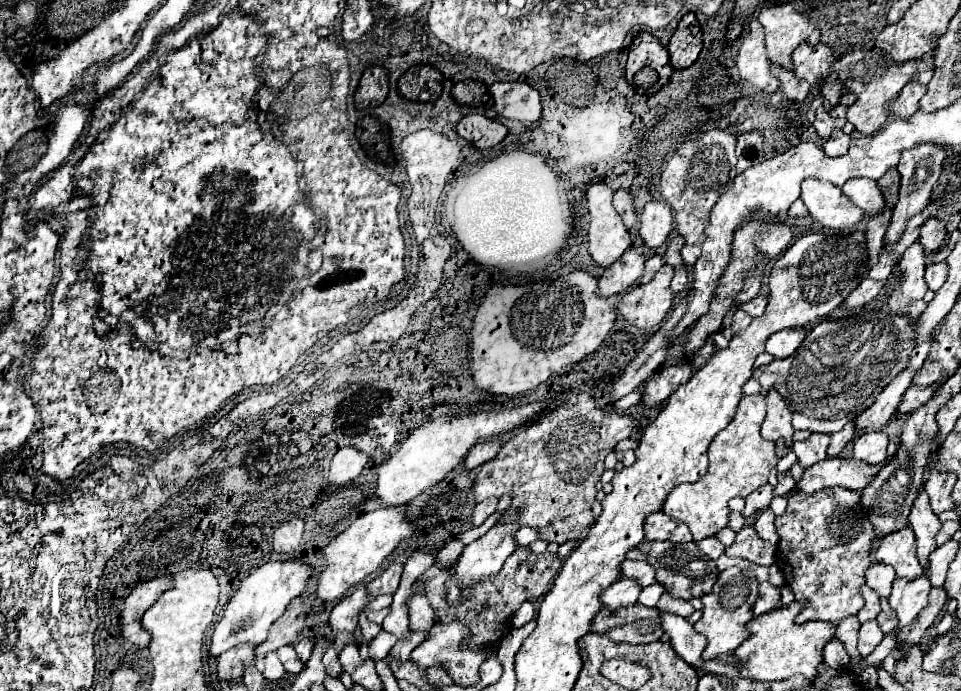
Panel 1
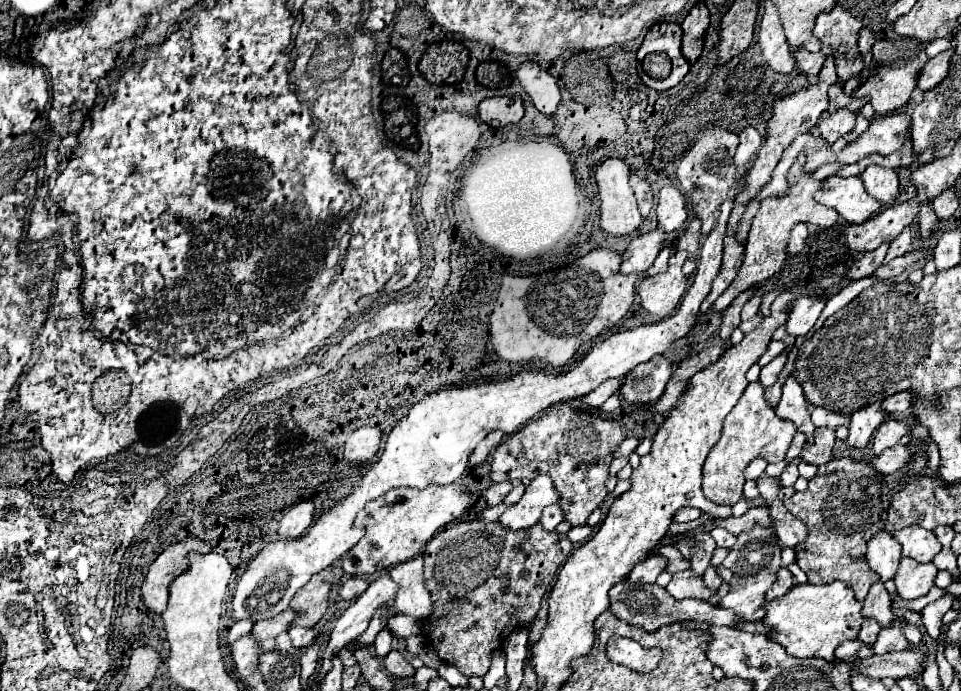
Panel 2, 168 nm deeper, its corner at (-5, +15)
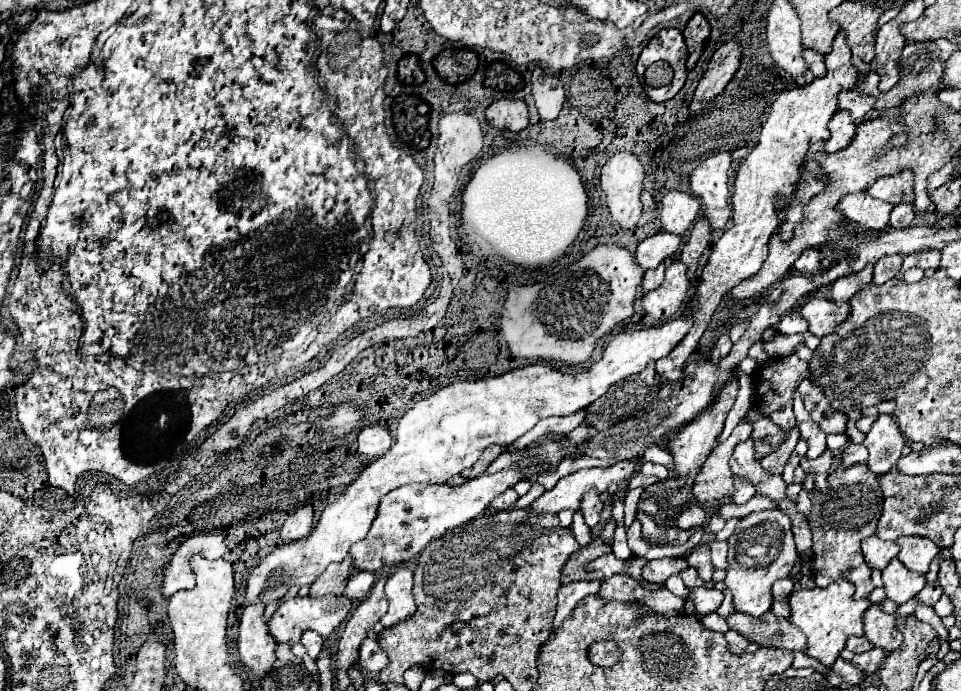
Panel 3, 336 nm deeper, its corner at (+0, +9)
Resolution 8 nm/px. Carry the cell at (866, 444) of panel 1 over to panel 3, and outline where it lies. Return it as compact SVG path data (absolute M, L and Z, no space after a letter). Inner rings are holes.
M879 415L863 443L869 451L869 469L875 475L885 475L901 457L905 439L901 435L901 429L897 427L897 421L891 415Z

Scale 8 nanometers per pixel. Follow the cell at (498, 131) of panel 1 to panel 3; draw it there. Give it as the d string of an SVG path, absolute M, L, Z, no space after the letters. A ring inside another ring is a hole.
M499 99L485 111L487 123L495 129L507 131L521 131L529 125L527 105L521 99Z

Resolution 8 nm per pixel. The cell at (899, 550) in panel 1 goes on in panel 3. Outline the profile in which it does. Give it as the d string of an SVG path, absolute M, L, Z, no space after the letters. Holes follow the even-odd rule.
M901 537L897 539L897 543L901 547L897 559L909 571L917 571L917 573L927 573L931 561L941 551L935 543L931 543L925 537Z

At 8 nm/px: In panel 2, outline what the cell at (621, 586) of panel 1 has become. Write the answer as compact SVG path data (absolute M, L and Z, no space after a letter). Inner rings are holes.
M652 553L650 557L646 557L646 561L640 561L638 565L634 565L632 573L628 575L630 583L654 583L656 577L668 567L668 559L662 555Z

